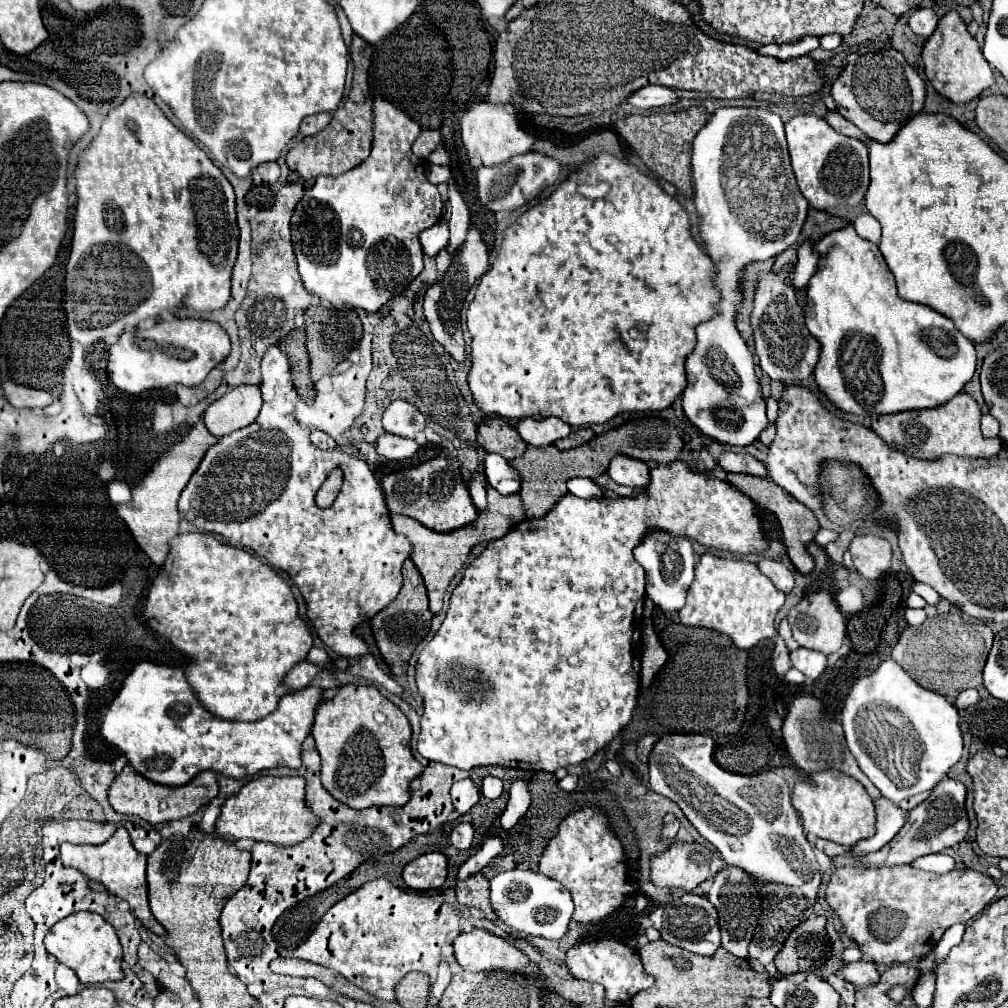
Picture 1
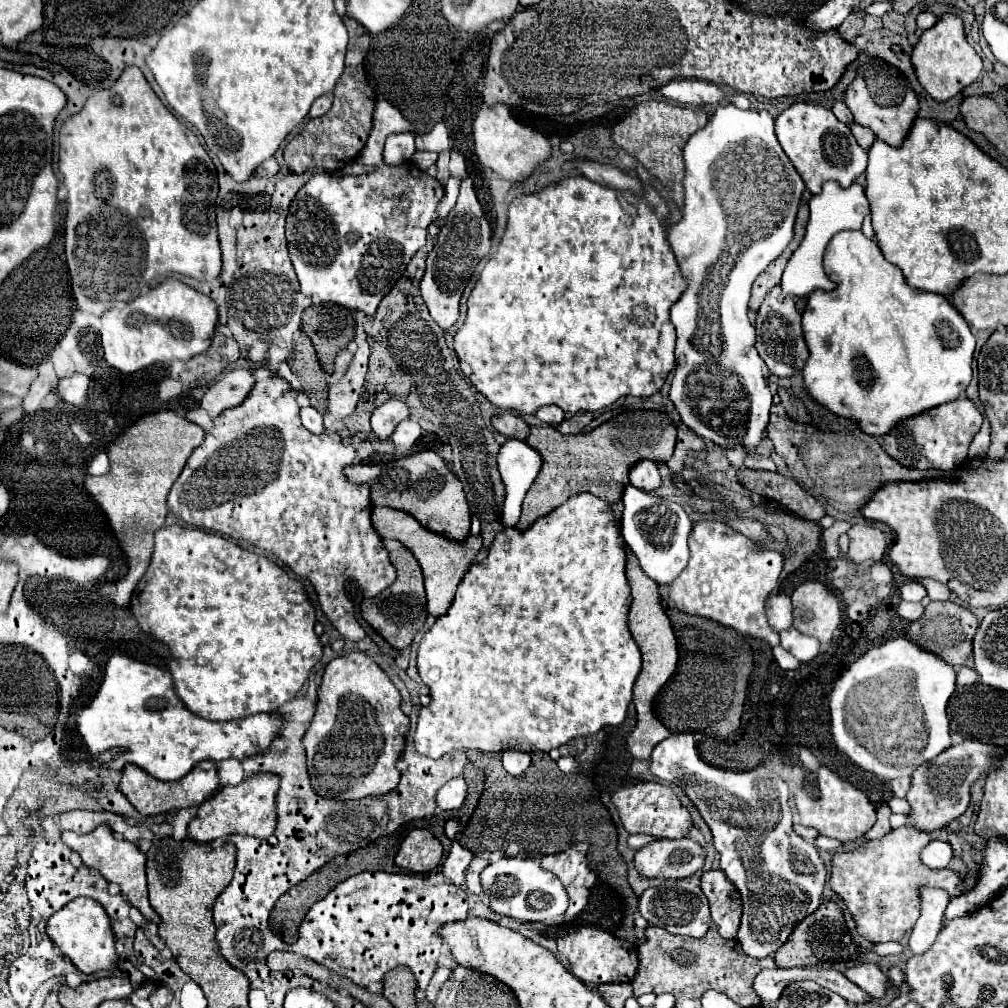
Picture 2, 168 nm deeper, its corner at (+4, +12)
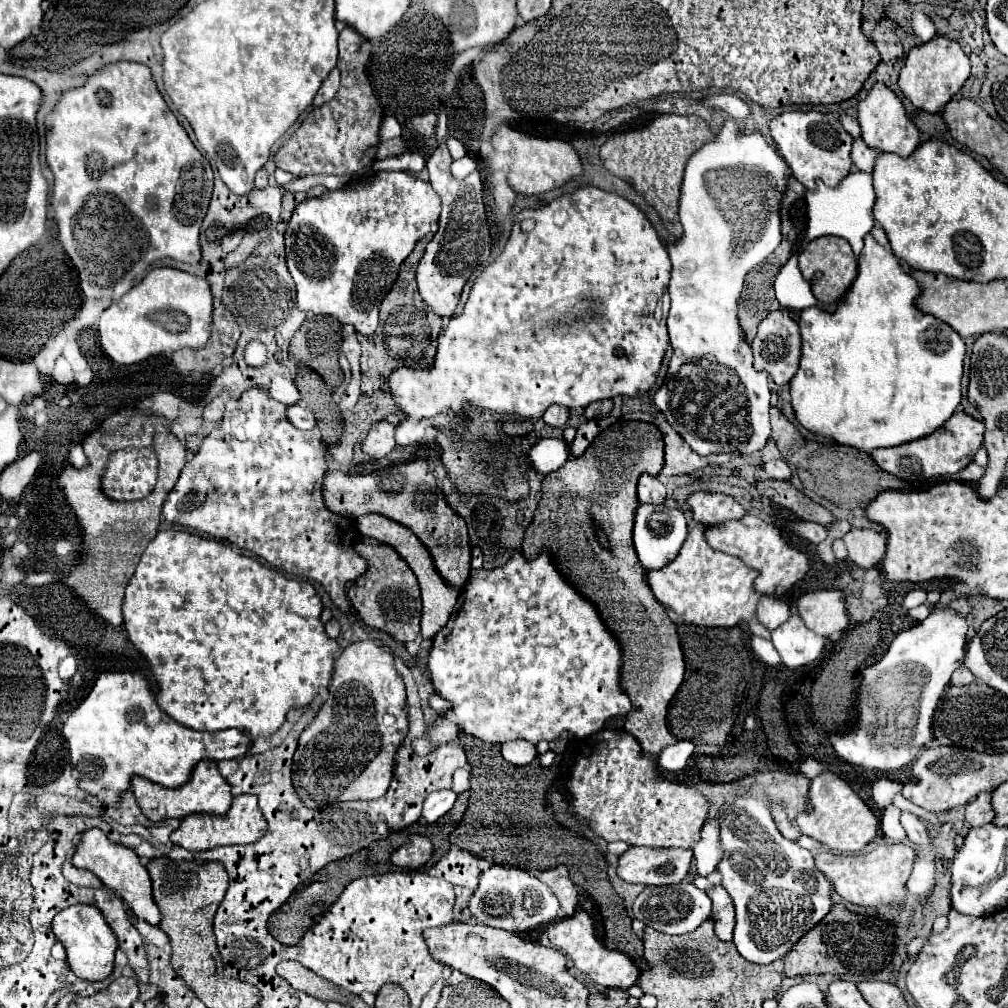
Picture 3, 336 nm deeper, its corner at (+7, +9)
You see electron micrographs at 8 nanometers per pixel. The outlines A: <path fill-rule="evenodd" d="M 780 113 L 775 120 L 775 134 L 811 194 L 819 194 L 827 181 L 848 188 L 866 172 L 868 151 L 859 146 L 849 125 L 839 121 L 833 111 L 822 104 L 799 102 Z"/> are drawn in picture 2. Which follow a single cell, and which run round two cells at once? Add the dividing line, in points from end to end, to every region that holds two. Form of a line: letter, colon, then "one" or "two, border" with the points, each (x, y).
A: one

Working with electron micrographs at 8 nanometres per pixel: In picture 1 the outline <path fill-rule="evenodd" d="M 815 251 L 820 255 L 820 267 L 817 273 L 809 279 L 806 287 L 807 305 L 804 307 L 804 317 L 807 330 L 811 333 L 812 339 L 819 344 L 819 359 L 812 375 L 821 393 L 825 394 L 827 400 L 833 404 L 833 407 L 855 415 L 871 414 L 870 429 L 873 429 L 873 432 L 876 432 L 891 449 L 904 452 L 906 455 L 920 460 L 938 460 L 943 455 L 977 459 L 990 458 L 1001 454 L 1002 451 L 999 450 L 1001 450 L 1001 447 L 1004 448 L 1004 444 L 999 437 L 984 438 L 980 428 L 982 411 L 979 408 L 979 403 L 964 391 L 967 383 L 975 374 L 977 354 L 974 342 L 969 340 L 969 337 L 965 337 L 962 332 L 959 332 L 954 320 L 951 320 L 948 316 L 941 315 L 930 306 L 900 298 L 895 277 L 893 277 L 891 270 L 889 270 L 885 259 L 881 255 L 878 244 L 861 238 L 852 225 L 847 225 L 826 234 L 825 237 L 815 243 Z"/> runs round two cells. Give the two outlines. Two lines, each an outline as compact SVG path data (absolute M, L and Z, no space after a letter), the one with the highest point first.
M847 225L841 229L829 232L825 237L817 241L815 243L815 251L820 255L820 267L817 273L809 279L806 287L807 305L804 307L804 317L807 330L811 333L812 339L819 344L819 359L812 375L821 393L825 394L827 400L833 404L833 407L855 415L900 415L901 412L924 411L926 409L944 407L954 396L960 395L964 391L969 380L973 378L976 370L975 366L977 366L974 342L969 340L969 337L965 337L962 332L959 332L954 320L951 320L948 316L941 315L930 306L910 302L899 297L895 277L893 277L891 270L889 270L885 259L881 255L878 244L861 238L855 231L854 226Z
M965 391L944 405L924 411L901 412L900 415L871 414L871 428L891 449L924 461L938 460L943 455L968 459L990 458L1001 454L1004 444L999 437L984 438L980 428L982 411Z

